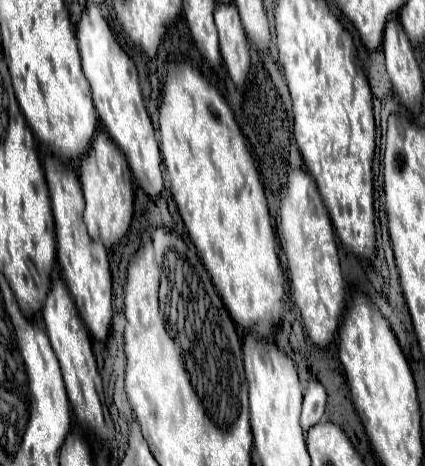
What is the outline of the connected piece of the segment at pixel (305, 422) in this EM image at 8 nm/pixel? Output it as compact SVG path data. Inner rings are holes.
M310 381L308 389L304 393L304 407L302 407L302 429L308 431L316 423L322 421L326 413L326 389L318 381Z

